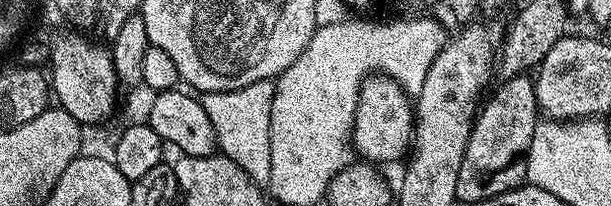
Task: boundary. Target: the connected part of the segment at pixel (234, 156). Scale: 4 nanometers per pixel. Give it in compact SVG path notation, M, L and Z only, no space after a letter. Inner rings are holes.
M273 80L251 82L251 86L243 86L230 92L206 92L200 97L203 109L211 118L215 138L220 155L237 163L250 179L258 186L268 185L271 178L271 102L273 101Z

